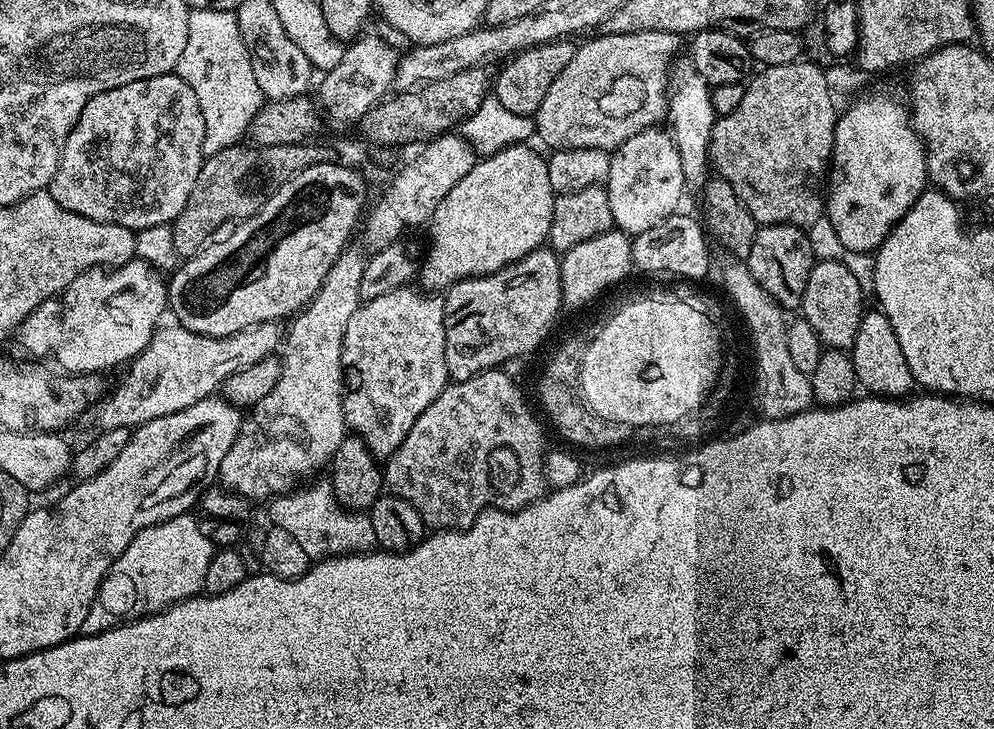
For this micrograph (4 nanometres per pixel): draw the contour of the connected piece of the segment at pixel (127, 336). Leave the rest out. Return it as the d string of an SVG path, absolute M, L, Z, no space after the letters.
M134 258L130 262L126 262L120 268L113 268L105 271L103 267L97 266L86 270L82 274L78 274L78 278L74 278L74 282L70 282L70 286L66 286L66 290L59 298L44 300L35 310L30 313L20 325L18 329L18 337L20 336L20 344L29 352L29 357L40 358L36 356L53 356L58 363L61 364L63 371L68 374L104 374L107 368L116 368L127 365L129 362L135 360L136 355L143 350L150 342L150 338L156 332L158 325L161 323L160 315L166 312L168 308L168 286L165 277L156 269L152 268L146 261Z

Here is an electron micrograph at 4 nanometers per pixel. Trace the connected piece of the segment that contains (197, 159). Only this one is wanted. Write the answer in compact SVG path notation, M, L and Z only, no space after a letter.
M167 72L154 78L142 78L138 82L126 82L126 86L114 86L114 90L106 90L102 94L94 94L90 102L82 110L74 130L64 143L62 158L58 162L58 170L54 174L50 191L54 202L74 214L82 214L91 220L126 226L133 230L149 228L150 226L171 225L182 214L182 206L186 206L186 198L190 198L190 190L194 190L194 182L198 182L198 170L202 170L205 162L204 139L206 138L206 122L202 118L202 106L198 106L198 94L190 90L190 86L181 76Z

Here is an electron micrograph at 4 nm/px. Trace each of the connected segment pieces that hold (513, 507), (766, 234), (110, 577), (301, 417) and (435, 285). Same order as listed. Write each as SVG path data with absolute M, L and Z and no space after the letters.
M493 370L480 372L469 380L452 380L445 384L442 394L438 394L438 398L434 398L434 402L430 402L430 406L426 406L426 410L422 410L422 414L418 414L418 422L414 422L414 426L410 426L410 434L406 434L406 438L400 443L398 450L394 450L394 454L387 457L382 471L387 491L398 498L406 498L406 502L410 502L410 506L414 506L414 510L418 510L418 514L424 519L425 525L429 529L442 532L462 532L470 527L479 518L480 513L489 506L502 512L516 512L545 495L545 455L544 432L540 429L535 414L524 405L524 396L520 393L519 386L504 373L504 370Z
M766 224L757 227L754 246L750 246L746 263L754 282L758 282L758 286L762 286L762 290L766 290L766 294L770 294L776 304L785 310L799 309L802 294L806 290L806 278L810 278L814 263L805 229L793 224Z
M192 514L175 516L141 530L125 552L109 566L80 632L85 636L102 634L119 624L151 616L153 612L162 612L181 600L201 595L206 566L210 566L213 551L214 545L202 534L198 519Z
M349 246L341 252L316 297L291 321L292 329L287 329L282 344L278 386L241 419L238 438L222 458L219 483L248 502L268 502L292 491L298 482L315 477L312 475L319 468L327 469L332 455L342 446L346 435L342 342L346 322L362 303L360 287L366 259L357 248Z
M527 143L512 144L493 152L491 156L477 159L475 166L438 202L430 221L432 241L428 244L428 257L418 264L418 284L432 294L440 294L471 276L489 276L508 264L518 262L526 254L541 247L550 234L554 214L556 191L550 186L547 159L539 156Z

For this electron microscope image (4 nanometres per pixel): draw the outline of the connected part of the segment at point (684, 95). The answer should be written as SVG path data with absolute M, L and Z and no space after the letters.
M691 63L678 64L670 72L670 95L666 120L669 125L672 123L670 135L682 158L685 189L689 193L699 193L710 179L708 162L710 134L714 130L718 117L712 105L712 88L709 84L692 68Z

